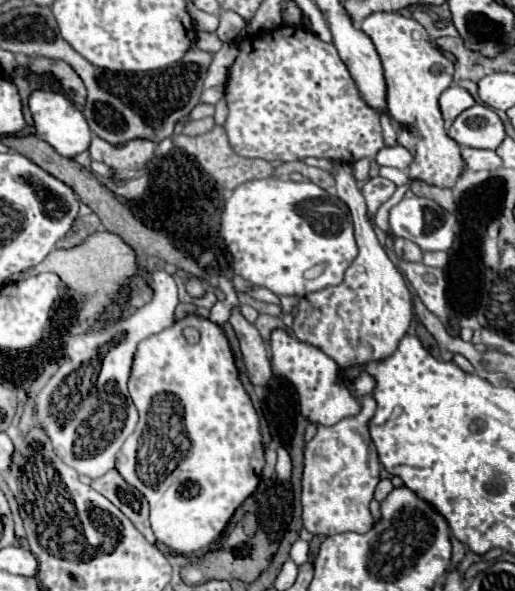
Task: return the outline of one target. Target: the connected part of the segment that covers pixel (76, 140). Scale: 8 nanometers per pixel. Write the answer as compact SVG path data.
M54 90L32 92L28 104L30 104L30 112L32 112L32 118L34 118L34 124L36 124L36 134L44 142L48 142L60 156L64 156L64 158L76 158L78 154L82 154L82 152L86 152L90 148L92 132L88 128L86 118L60 92L54 92Z

